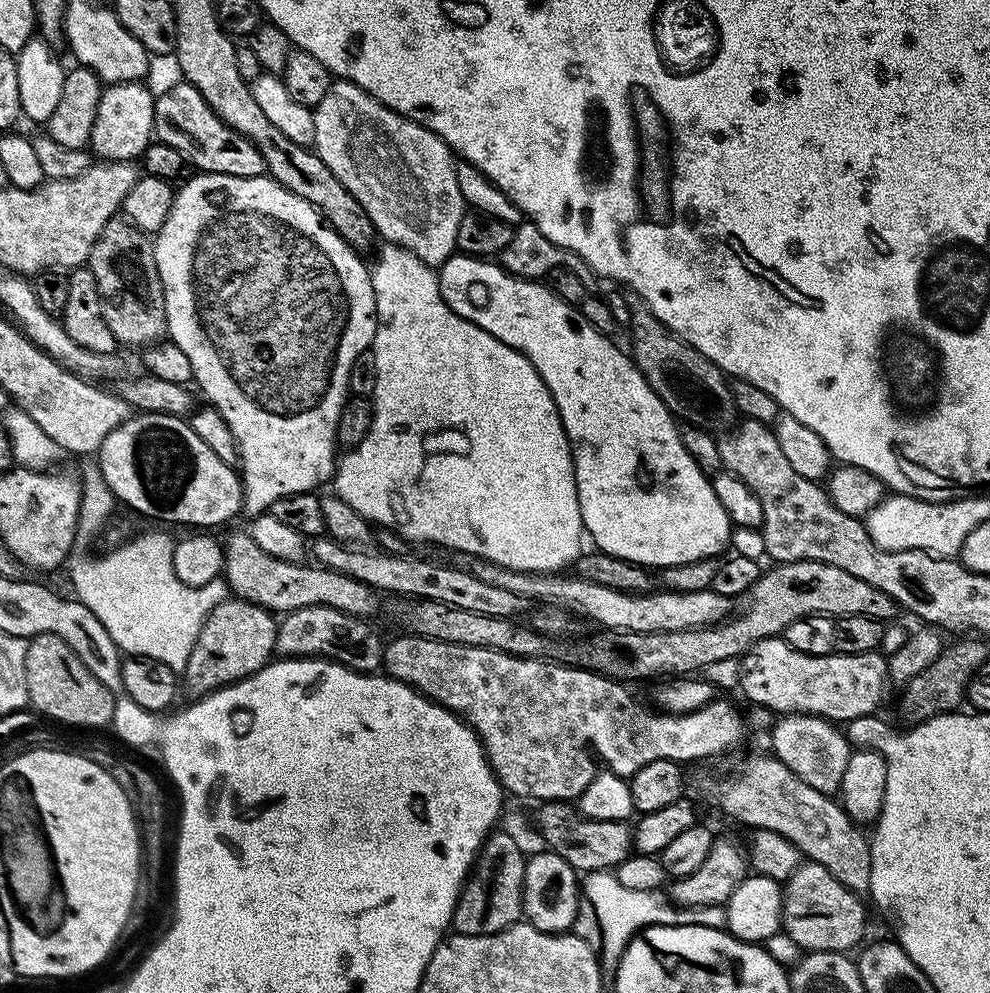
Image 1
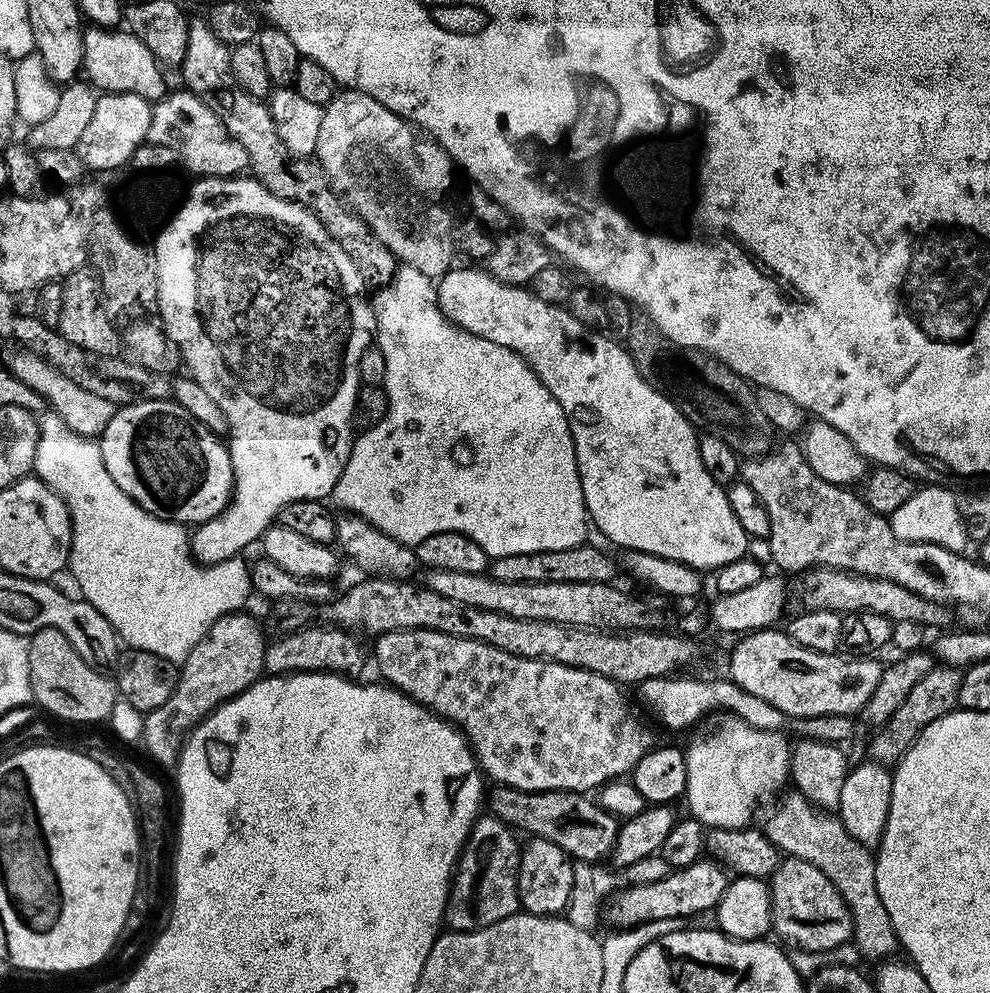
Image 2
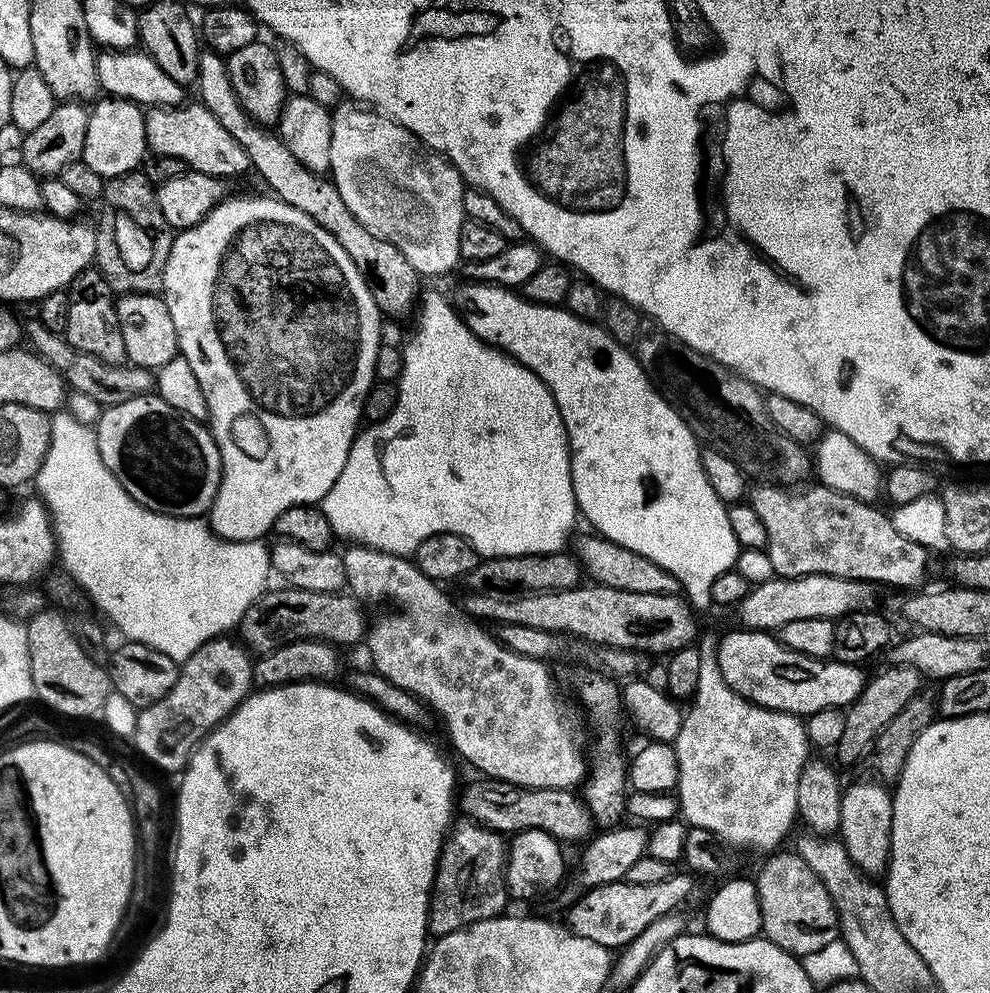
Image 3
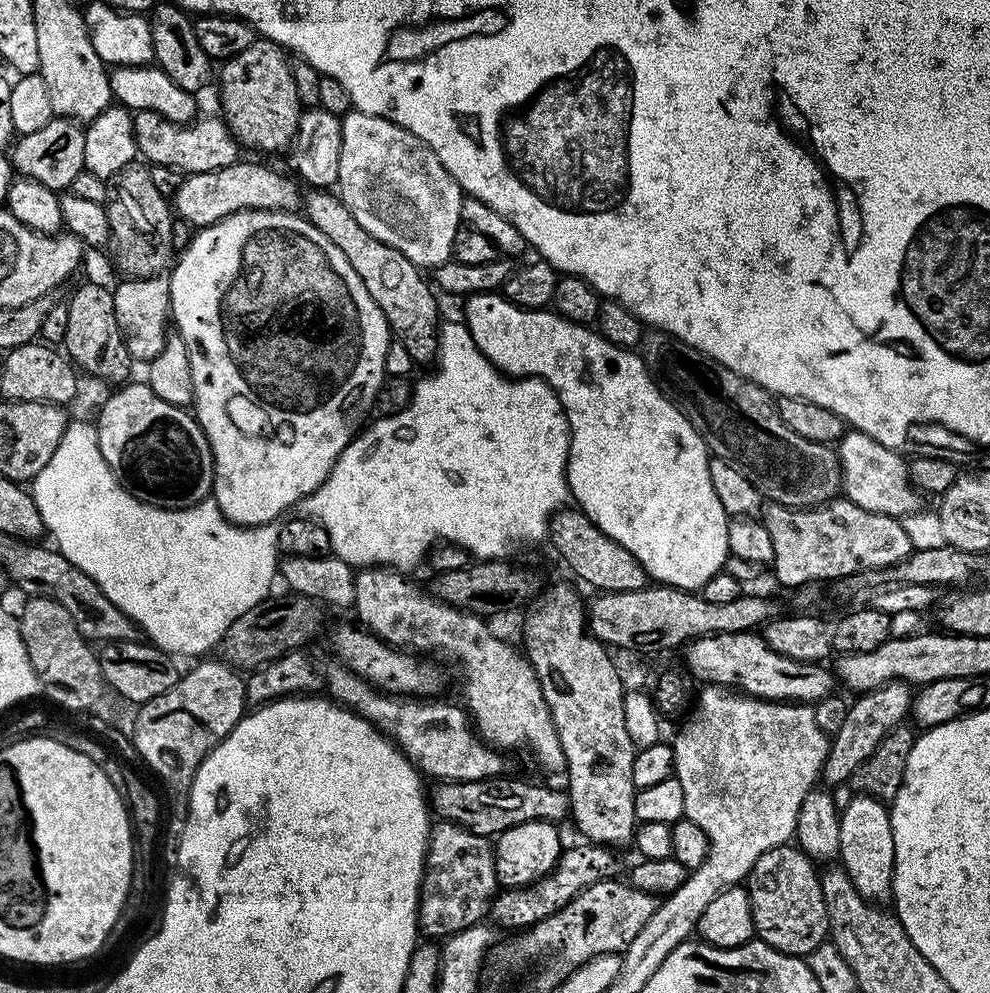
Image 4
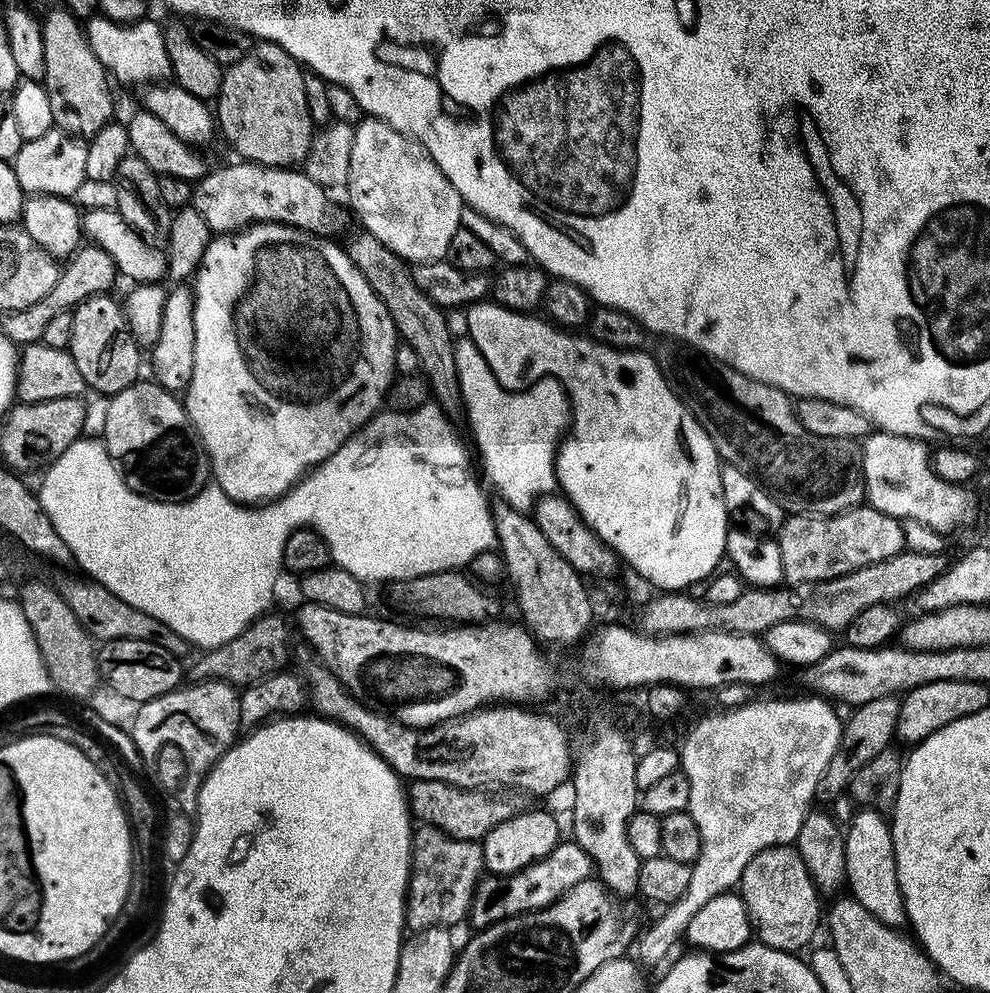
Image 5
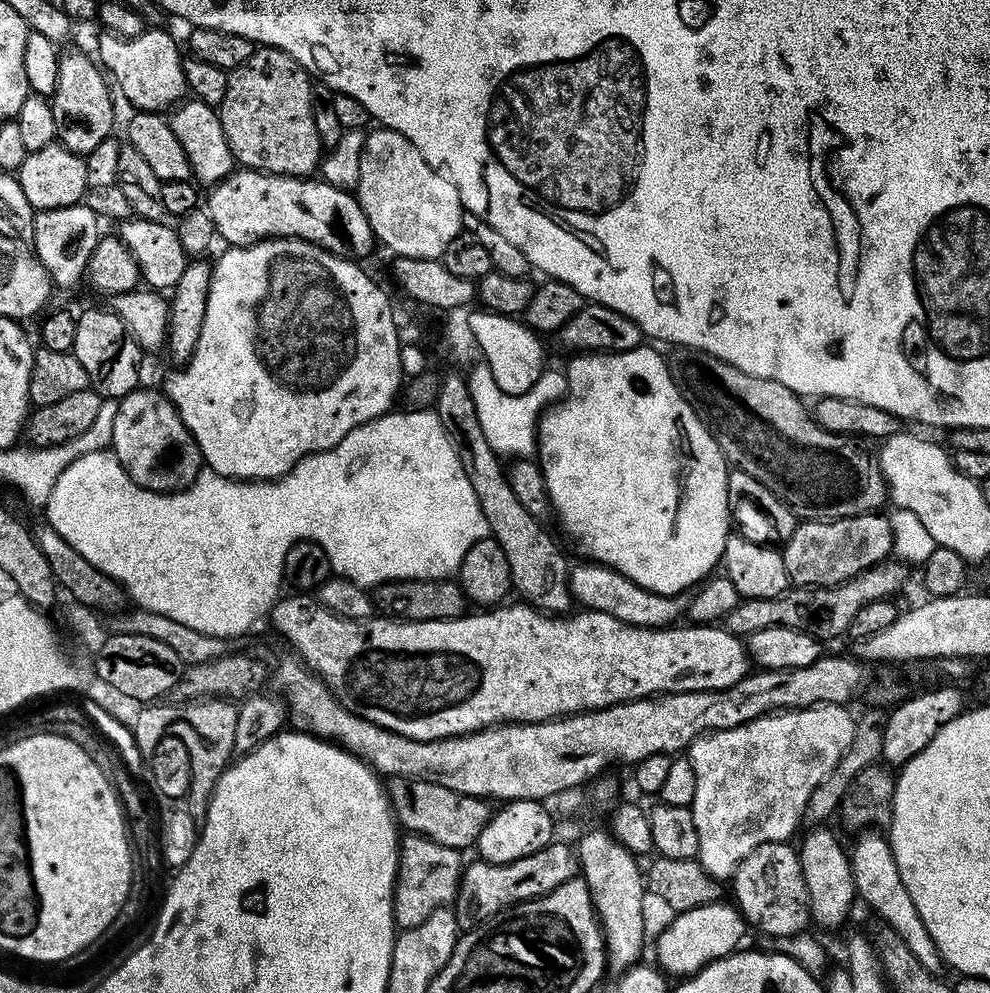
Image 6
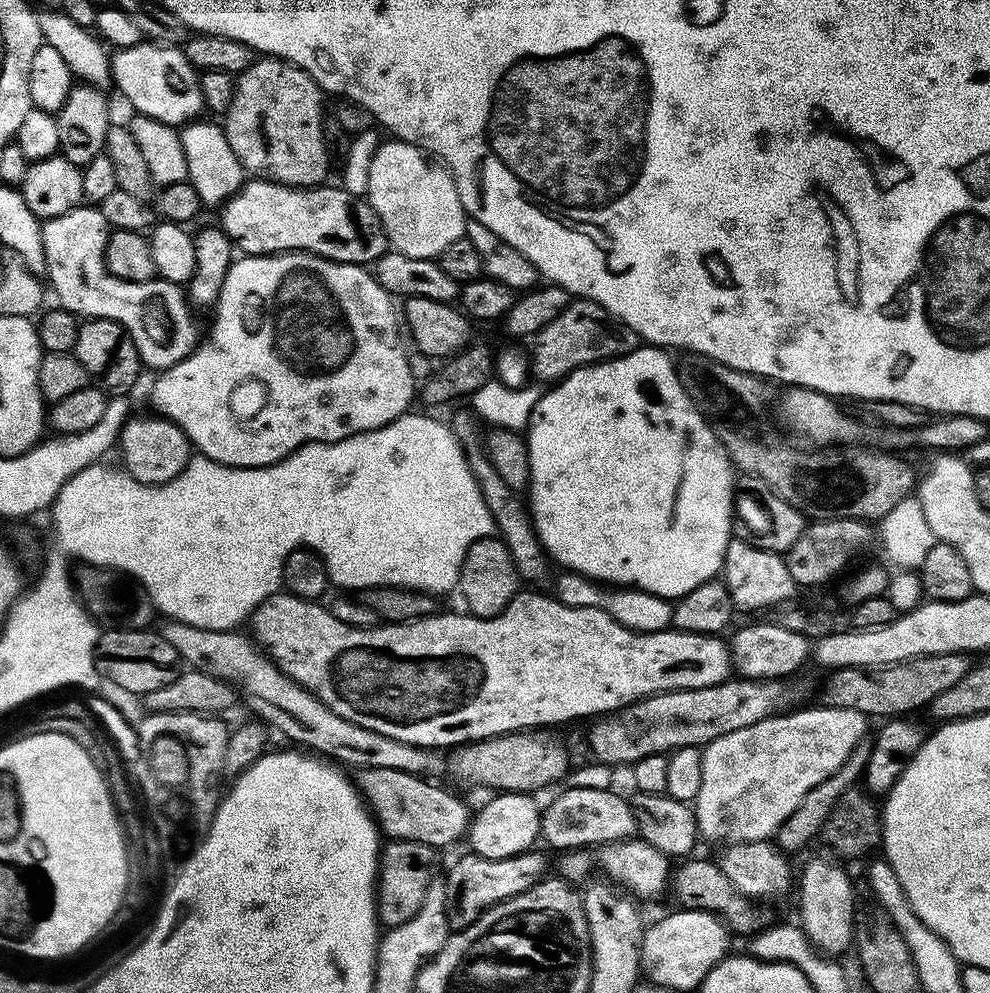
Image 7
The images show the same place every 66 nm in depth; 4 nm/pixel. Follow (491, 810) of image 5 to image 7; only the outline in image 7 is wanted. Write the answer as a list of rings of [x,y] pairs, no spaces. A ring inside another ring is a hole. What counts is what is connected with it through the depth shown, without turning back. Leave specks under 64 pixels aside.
[[[362,768],[355,775],[354,783],[365,805],[370,809],[377,829],[388,840],[422,842],[443,850],[447,844],[465,839],[470,823],[470,808],[468,812],[462,797],[432,784],[436,782],[431,779],[402,770]]]

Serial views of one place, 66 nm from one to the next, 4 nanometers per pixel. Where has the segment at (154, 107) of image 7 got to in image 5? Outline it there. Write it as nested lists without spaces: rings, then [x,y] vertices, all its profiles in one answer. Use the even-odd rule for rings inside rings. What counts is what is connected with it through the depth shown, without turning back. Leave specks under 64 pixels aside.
[[[97,14],[87,21],[86,31],[98,62],[102,62],[105,72],[115,79],[117,76],[122,83],[151,86],[171,77],[172,67],[170,54],[166,54],[164,28],[156,25],[152,18],[145,18],[133,24],[115,24],[110,22],[110,18]]]

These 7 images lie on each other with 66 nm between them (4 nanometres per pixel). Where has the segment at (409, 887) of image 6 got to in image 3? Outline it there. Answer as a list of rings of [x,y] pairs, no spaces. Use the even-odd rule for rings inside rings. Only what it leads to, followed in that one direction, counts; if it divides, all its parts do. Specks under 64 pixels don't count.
[[[460,818],[453,823],[444,838],[436,877],[432,883],[432,900],[428,904],[428,931],[439,938],[468,928],[474,922],[494,918],[510,904],[504,866],[508,859],[508,844],[498,832],[483,828],[475,820]]]

